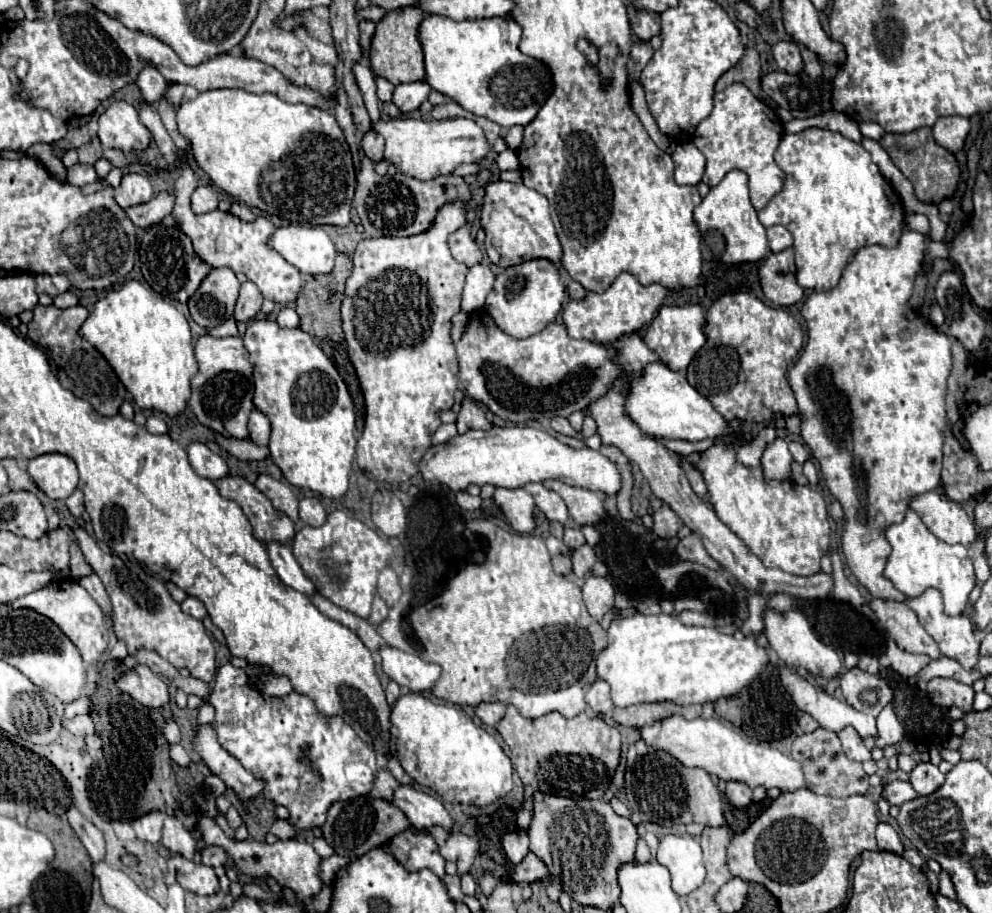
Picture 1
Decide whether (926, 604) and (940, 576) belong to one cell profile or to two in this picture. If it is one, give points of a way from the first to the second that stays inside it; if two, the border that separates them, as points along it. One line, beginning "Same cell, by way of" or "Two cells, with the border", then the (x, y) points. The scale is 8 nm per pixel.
Two cells, with the border (908, 598), (917, 598), (918, 596), (925, 594), (925, 591), (929, 589), (939, 590), (939, 593), (942, 593), (944, 612), (948, 616), (952, 616)

